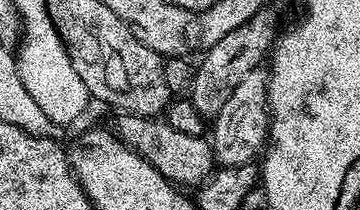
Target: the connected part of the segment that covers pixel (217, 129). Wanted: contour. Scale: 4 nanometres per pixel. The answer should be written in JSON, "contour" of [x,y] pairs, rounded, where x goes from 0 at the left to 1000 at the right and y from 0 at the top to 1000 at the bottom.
{"contour":[[[717,324],[686,343],[686,362],[642,438],[642,476],[619,495],[619,533],[608,533],[586,581],[586,690],[594,757],[617,795],[672,790],[728,729],[747,652],[747,362],[733,329]]]}

